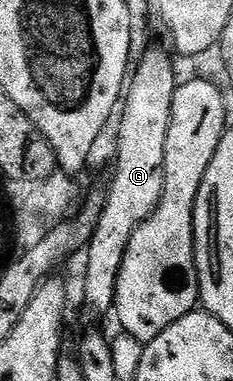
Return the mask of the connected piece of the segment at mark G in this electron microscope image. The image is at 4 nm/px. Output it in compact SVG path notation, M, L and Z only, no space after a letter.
M154 51L139 63L137 60L124 91L124 102L117 120L118 160L114 163L114 180L110 183L110 191L105 192L106 204L100 213L96 233L84 252L86 284L82 291L86 294L87 309L98 315L113 308L114 290L128 243L138 226L154 212L166 188L164 149L172 121L174 93L180 86L180 79L174 76L171 52L167 51Z

